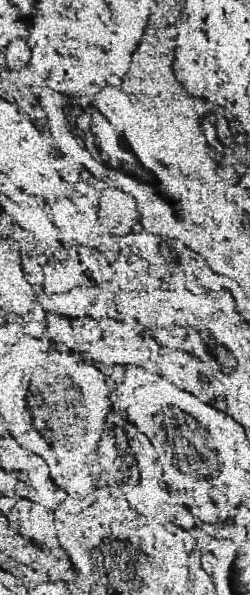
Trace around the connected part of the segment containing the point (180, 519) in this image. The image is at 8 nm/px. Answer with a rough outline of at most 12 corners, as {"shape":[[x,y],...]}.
{"shape":[[181,507],[177,521],[183,529],[195,527],[195,517]]}

